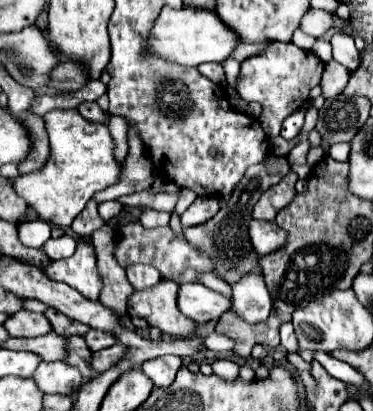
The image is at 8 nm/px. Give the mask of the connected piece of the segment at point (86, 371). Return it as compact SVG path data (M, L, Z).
M71 336L69 338L69 356L67 356L67 362L81 370L85 382L93 380L93 378L97 378L101 374L101 372L93 370L93 366L91 366L91 354L93 352L89 350L89 346L87 346L87 342L83 338L79 338L79 336Z

